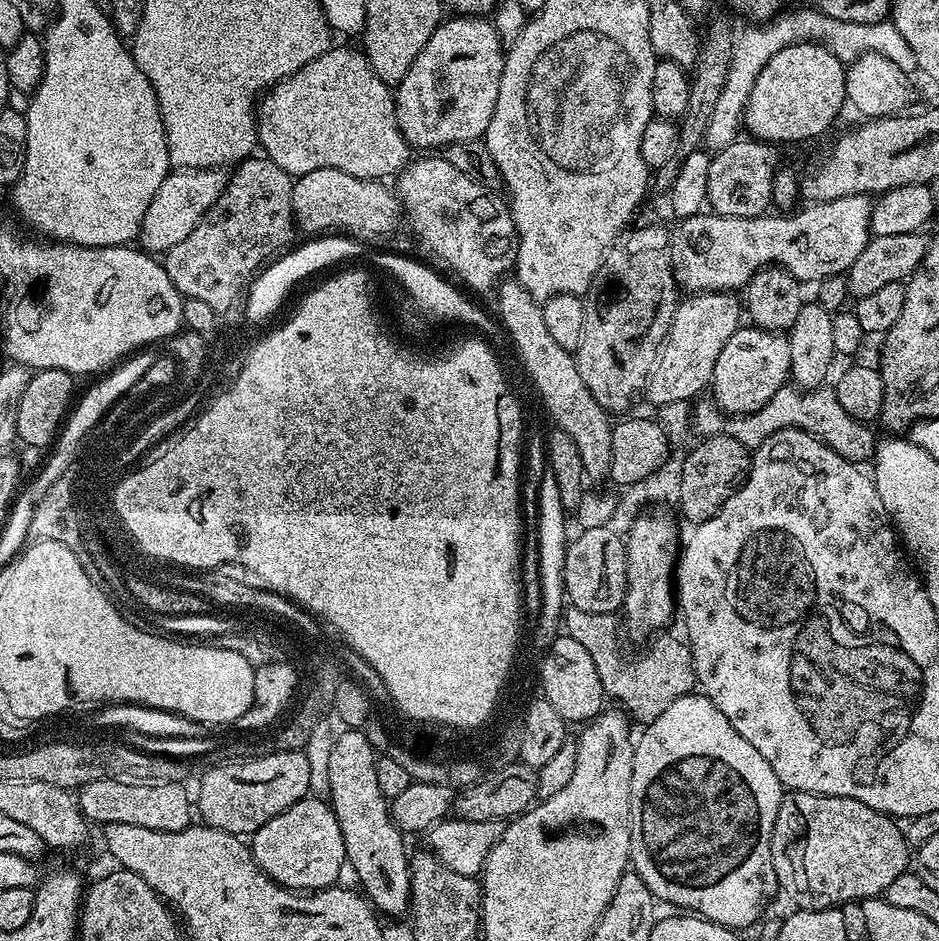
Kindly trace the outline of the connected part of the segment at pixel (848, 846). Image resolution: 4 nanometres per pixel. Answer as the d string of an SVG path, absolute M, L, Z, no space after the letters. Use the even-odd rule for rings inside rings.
M789 791L780 804L772 835L772 861L779 891L784 891L800 910L819 910L879 897L898 874L910 868L908 840L904 828L896 824L899 823L893 817L854 798Z

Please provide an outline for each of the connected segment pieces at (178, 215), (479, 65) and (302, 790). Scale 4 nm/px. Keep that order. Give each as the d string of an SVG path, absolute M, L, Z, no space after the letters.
M177 168L169 171L168 177L158 186L146 214L142 218L138 244L149 254L169 252L182 238L190 235L204 220L228 184L229 173L224 168Z
M456 14L451 17L441 19L440 25L430 34L430 42L422 46L418 58L414 58L414 66L406 70L406 78L402 78L400 84L395 85L394 95L396 98L396 121L400 127L400 132L404 140L413 149L428 148L424 150L443 150L454 142L466 142L467 140L479 140L483 137L485 130L490 126L490 118L494 118L494 105L498 103L498 82L502 82L502 70L504 69L505 45L501 44L496 33L495 23L484 16L469 16L467 14Z
M303 751L279 752L257 760L216 762L213 765L213 768L205 770L204 777L200 780L200 789L194 792L194 804L198 809L199 819L210 828L217 828L241 838L251 837L263 824L270 822L270 818L282 814L282 810L294 806L294 802L309 795L310 763Z

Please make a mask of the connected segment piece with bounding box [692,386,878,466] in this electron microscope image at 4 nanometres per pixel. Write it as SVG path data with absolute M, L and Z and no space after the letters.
M785 386L778 390L778 394L774 394L774 398L770 398L770 402L766 402L766 406L762 406L762 410L754 410L745 416L726 416L708 398L697 399L695 404L692 424L696 427L697 437L700 438L725 435L742 442L742 446L755 450L758 446L762 446L766 438L770 438L770 434L778 430L801 428L802 431L819 438L826 446L830 446L834 454L842 454L842 458L846 458L852 464L867 465L867 460L869 463L876 454L878 436L868 429L871 427L865 421L850 418L850 414L846 414L845 408L838 402L835 387L832 386L807 390Z

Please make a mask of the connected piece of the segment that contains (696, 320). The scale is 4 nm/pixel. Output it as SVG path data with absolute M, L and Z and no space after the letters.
M701 292L687 298L676 305L656 366L646 381L646 395L652 404L676 404L679 400L699 397L703 393L700 391L712 383L714 362L718 362L722 346L730 342L730 334L742 324L742 304L733 293Z

